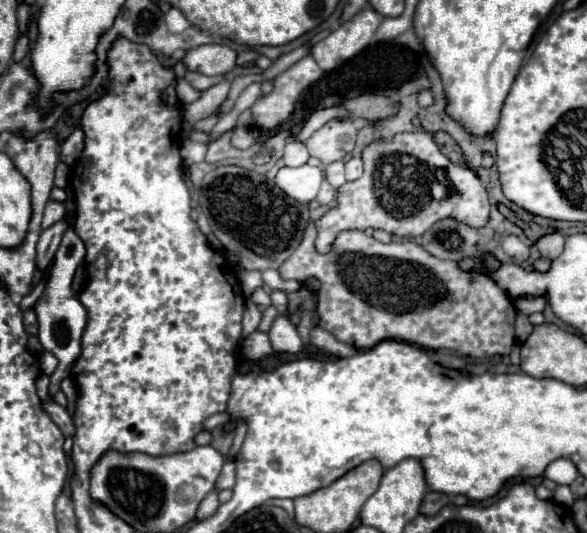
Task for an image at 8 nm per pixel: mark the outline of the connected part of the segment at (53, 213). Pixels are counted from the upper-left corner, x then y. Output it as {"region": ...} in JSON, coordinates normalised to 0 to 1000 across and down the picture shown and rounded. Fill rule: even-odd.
{"region":[[[85,375],[85,379],[78,383],[78,390],[75,390],[72,428],[85,428],[89,420],[102,417],[109,402],[112,402],[112,390],[109,390],[109,383],[106,383],[106,379],[92,379],[92,375]]]}

